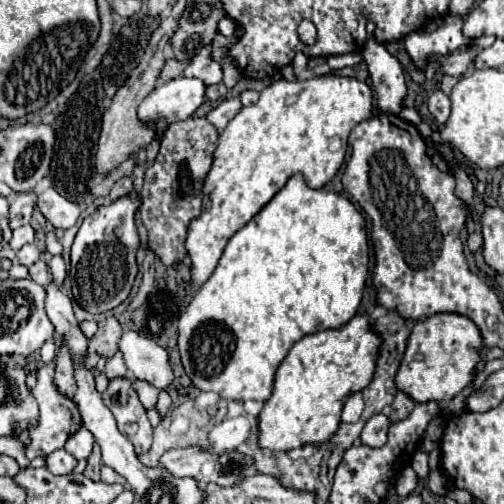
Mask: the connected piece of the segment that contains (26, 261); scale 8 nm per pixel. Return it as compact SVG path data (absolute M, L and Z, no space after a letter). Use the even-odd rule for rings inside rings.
M31 243L31 245L25 245L25 247L21 247L21 249L17 251L13 263L19 263L19 265L25 265L25 267L31 267L39 257L41 257L41 253L39 253L37 245Z

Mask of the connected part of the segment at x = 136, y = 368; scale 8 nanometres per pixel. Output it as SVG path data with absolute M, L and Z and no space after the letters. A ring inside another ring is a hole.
M127 331L119 341L119 351L125 355L127 369L137 379L151 383L161 391L169 391L175 375L169 363L169 355L163 347L135 331Z

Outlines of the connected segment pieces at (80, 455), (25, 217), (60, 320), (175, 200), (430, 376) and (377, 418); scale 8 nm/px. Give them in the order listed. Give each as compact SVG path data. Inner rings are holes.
M81 427L75 435L71 435L71 439L65 443L65 451L71 453L75 459L87 459L91 455L91 449L93 449L93 435Z
M17 193L11 199L11 229L17 229L21 225L27 225L31 221L31 215L37 207L37 193Z
M53 283L47 285L45 309L55 331L63 337L63 345L71 347L71 355L75 355L75 359L83 359L83 351L87 351L89 337L81 331L79 321L75 319L71 299Z
M189 117L175 121L165 129L161 149L155 163L145 171L143 179L143 205L139 209L145 229L149 231L151 251L163 261L165 267L175 267L187 259L185 239L193 219L201 215L203 181L211 169L219 131L205 117Z
M457 313L431 315L413 327L395 383L399 391L407 393L417 403L447 403L473 383L477 365L481 361L483 337L479 335L479 327L475 327L471 319Z
M383 413L373 415L361 431L361 441L369 447L383 447L387 443L389 425L391 425L391 421L387 415L383 415Z

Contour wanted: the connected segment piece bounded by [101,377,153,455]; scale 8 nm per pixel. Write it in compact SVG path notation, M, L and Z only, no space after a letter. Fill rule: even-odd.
M115 377L103 391L103 403L117 419L119 431L133 443L135 453L143 455L149 451L153 441L153 427L147 419L145 407L139 403L135 389L131 387L133 377Z

